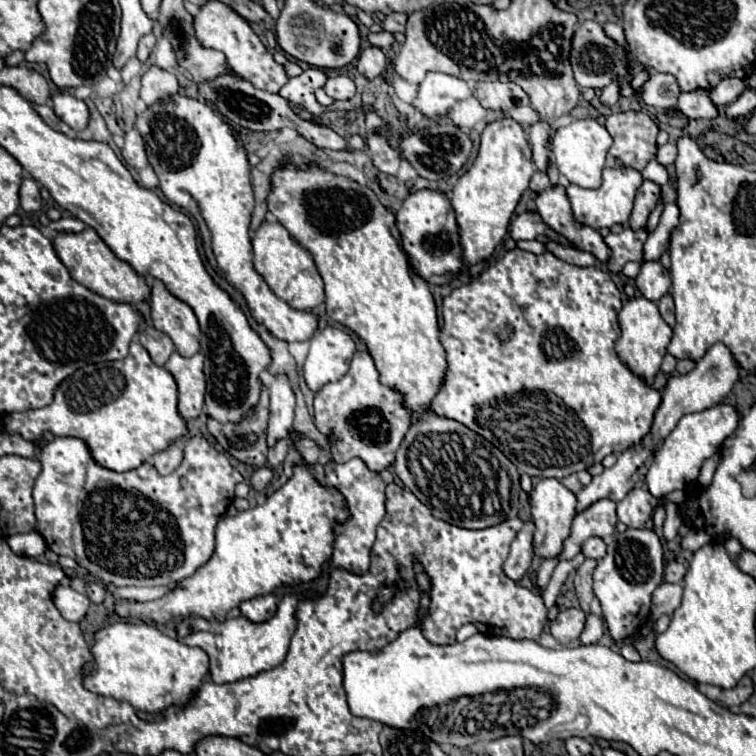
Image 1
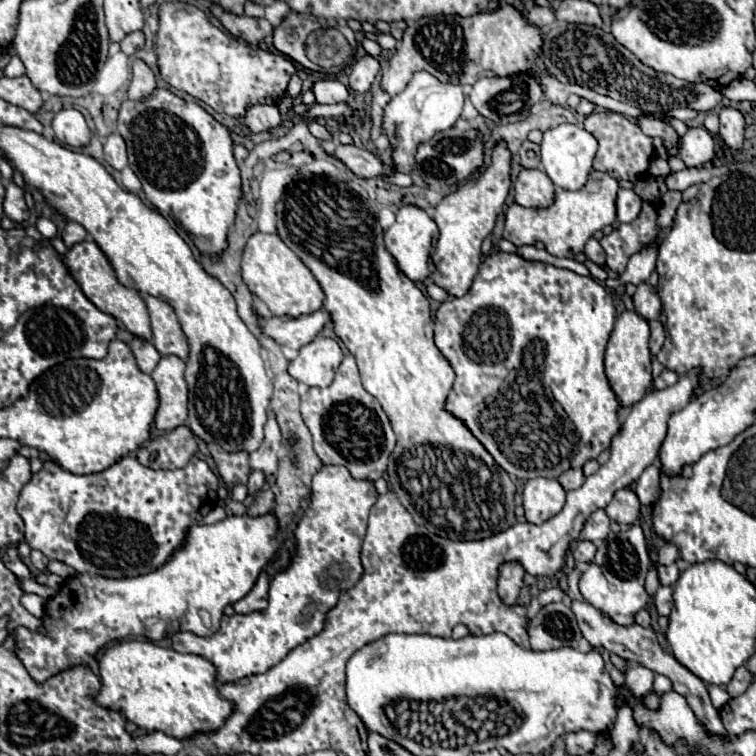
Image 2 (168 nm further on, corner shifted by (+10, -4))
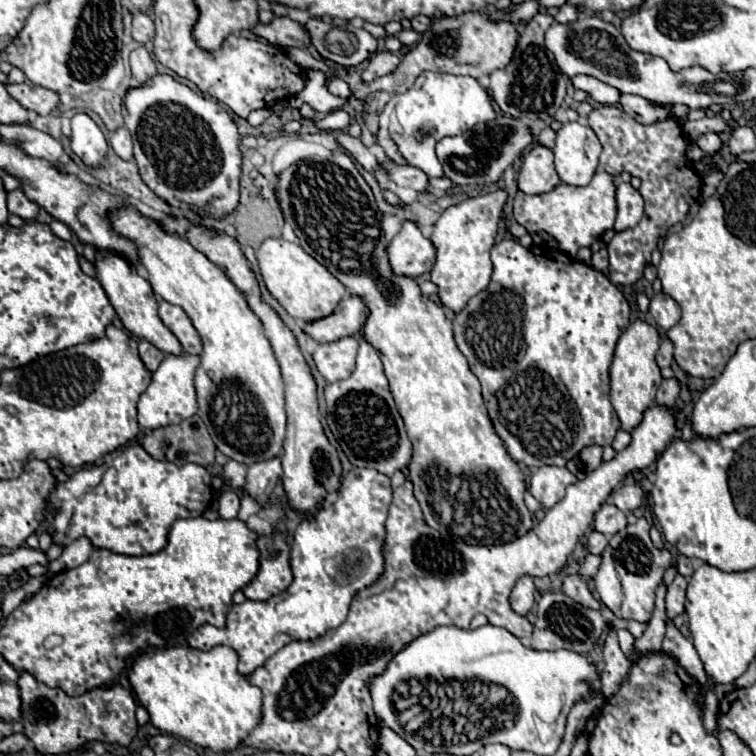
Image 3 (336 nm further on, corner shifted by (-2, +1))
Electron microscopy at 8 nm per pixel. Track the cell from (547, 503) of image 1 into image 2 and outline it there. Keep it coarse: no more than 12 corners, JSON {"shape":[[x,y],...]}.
{"shape":[[528,479],[524,509],[530,523],[560,513],[566,491],[556,479]]}

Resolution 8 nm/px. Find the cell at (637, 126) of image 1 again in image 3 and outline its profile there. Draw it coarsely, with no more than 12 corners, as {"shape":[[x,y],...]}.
{"shape":[[588,116],[600,166],[642,180],[644,220],[608,242],[610,280],[634,284],[686,220],[702,180],[672,118]]}

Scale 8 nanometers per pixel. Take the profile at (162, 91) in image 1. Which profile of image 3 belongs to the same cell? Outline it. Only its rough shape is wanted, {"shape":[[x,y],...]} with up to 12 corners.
{"shape":[[146,48],[130,54],[132,76],[146,84],[158,74],[156,64]]}

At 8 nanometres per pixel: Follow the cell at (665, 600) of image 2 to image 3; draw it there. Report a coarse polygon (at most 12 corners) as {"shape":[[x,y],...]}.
{"shape":[[680,574],[668,586],[666,616],[684,614],[688,582]]}

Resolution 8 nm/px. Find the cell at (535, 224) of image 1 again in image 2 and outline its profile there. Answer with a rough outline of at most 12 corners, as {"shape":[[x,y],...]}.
{"shape":[[592,171],[554,203],[506,209],[504,239],[572,259],[616,221],[616,179]]}

